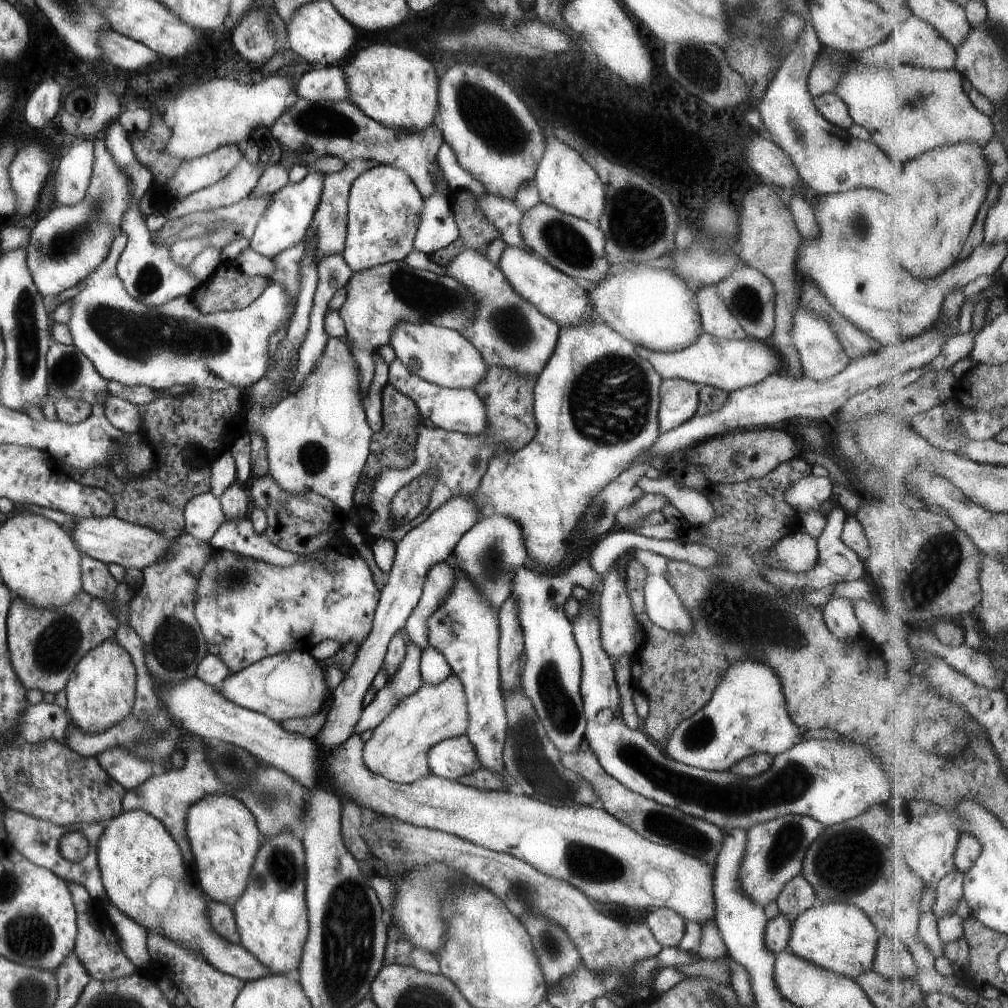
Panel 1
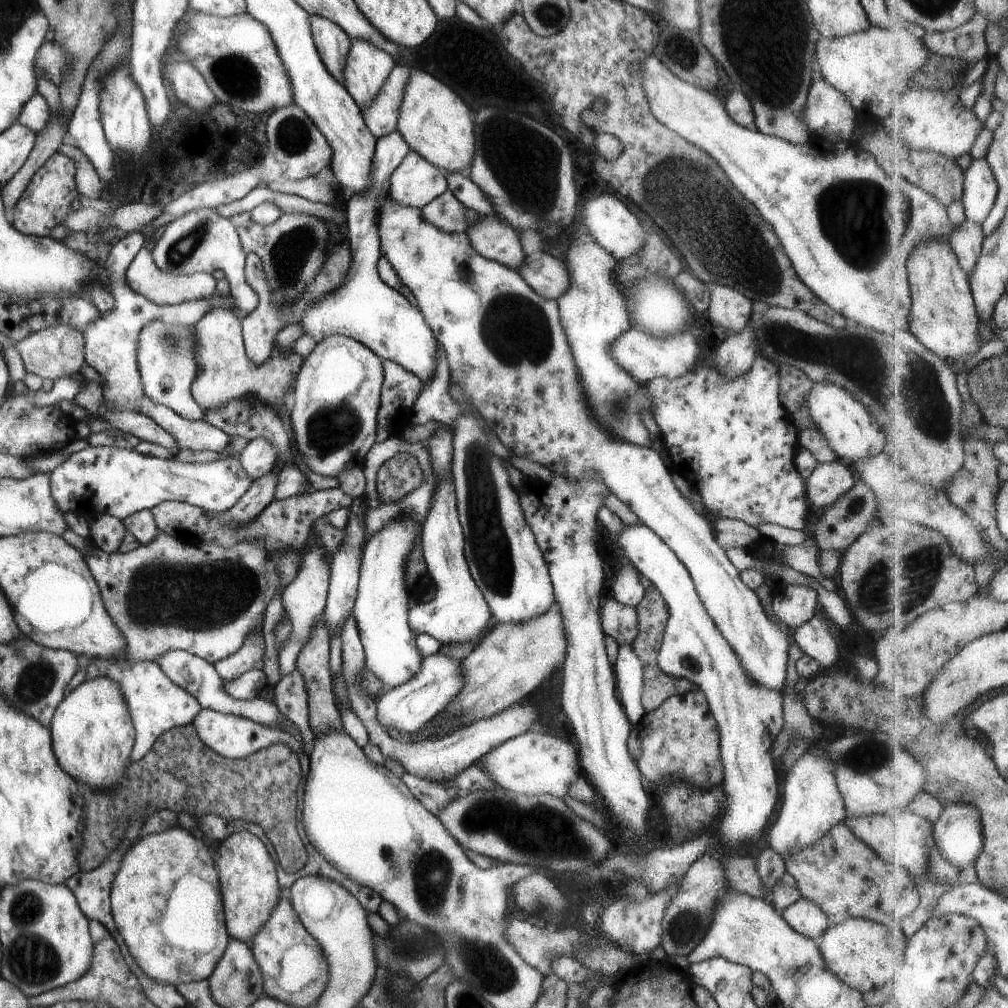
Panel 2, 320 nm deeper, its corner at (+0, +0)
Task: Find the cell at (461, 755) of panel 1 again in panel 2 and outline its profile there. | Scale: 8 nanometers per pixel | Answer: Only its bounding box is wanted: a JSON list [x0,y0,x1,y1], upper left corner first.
[474,728,580,799]

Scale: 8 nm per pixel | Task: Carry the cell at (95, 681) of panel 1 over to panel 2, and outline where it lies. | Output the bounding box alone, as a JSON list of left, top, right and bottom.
[49,676,134,795]

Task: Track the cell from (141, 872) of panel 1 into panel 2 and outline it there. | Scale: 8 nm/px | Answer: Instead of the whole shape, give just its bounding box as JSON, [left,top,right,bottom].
[110,826,230,987]

